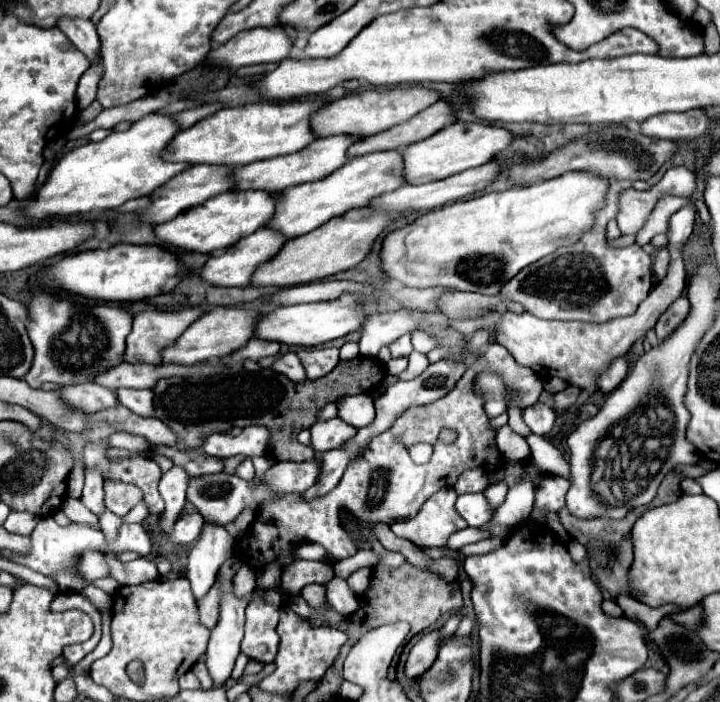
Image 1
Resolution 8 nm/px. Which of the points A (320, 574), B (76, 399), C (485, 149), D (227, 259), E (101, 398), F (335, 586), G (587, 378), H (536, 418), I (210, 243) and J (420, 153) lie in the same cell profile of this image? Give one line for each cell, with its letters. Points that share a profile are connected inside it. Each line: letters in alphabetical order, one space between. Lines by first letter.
A
B E
C J
D
F
G
H
I

